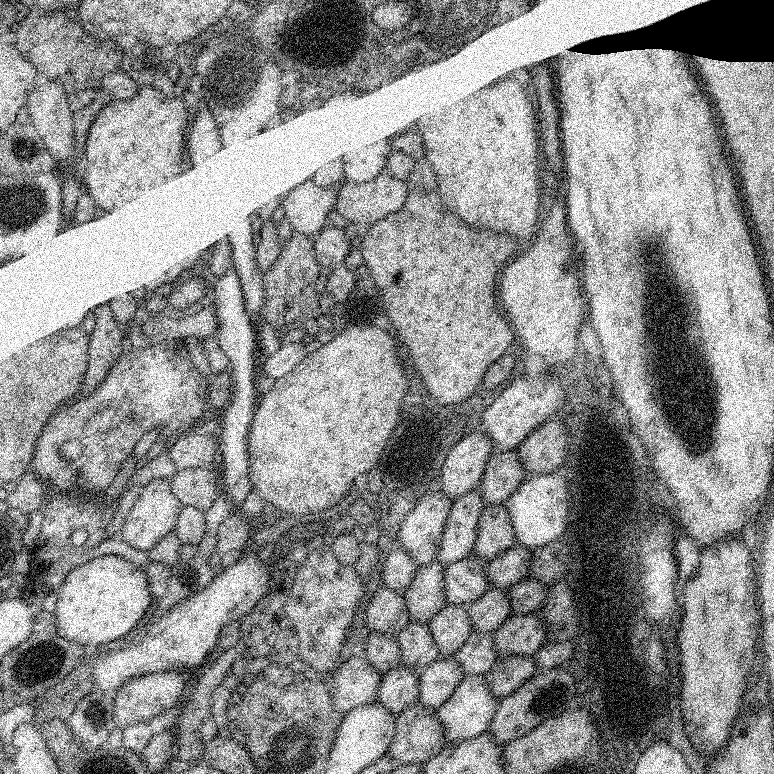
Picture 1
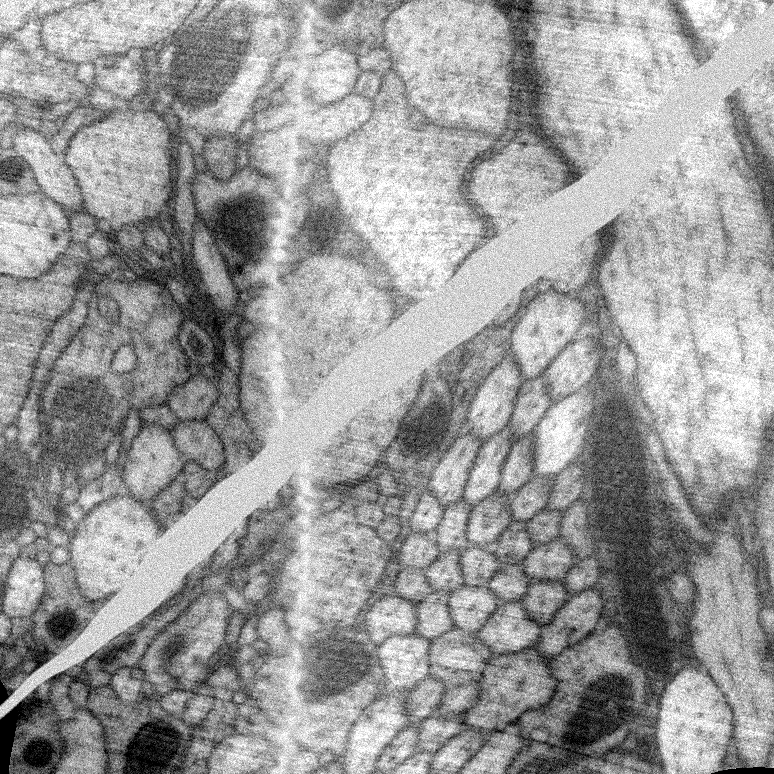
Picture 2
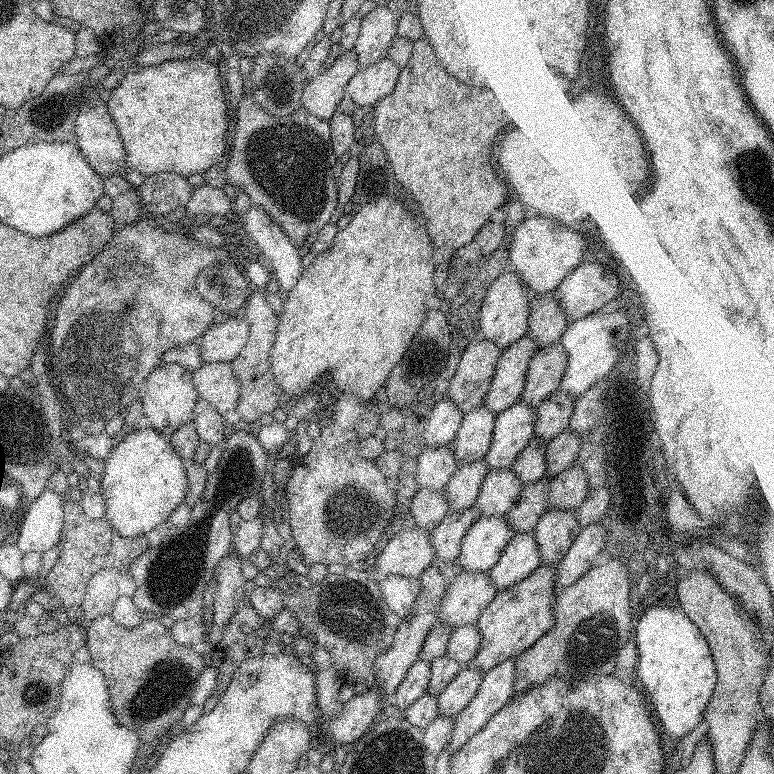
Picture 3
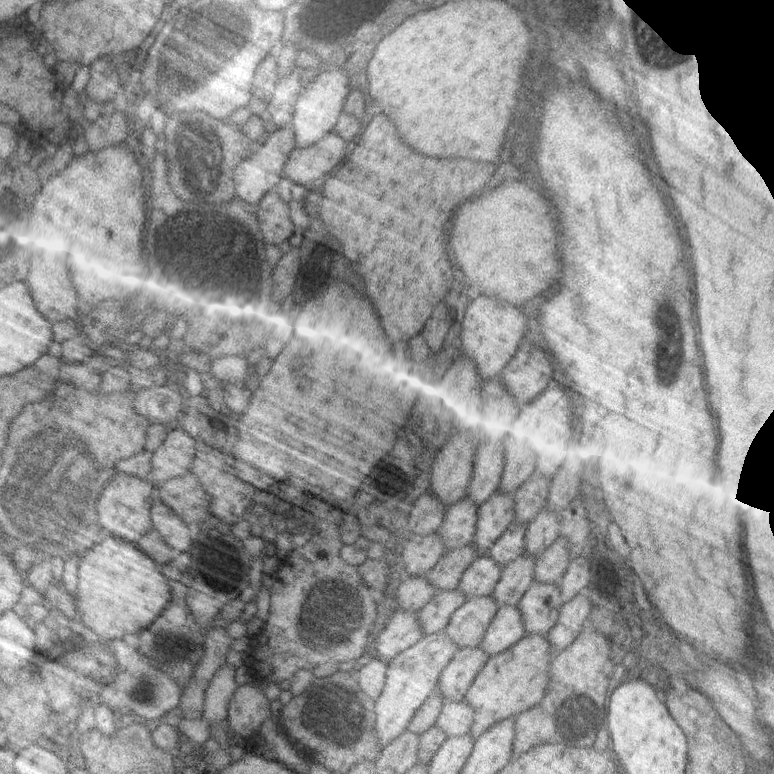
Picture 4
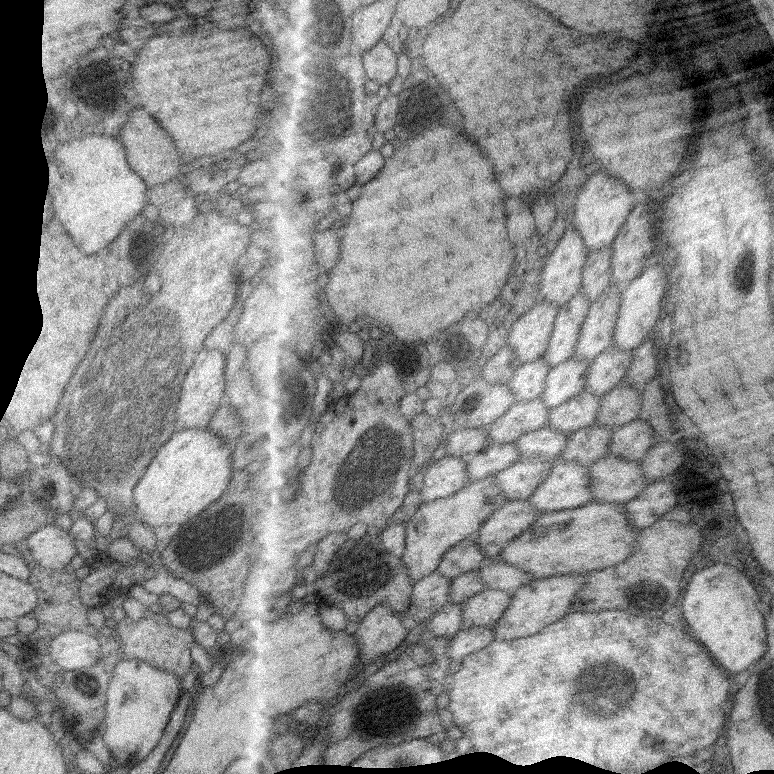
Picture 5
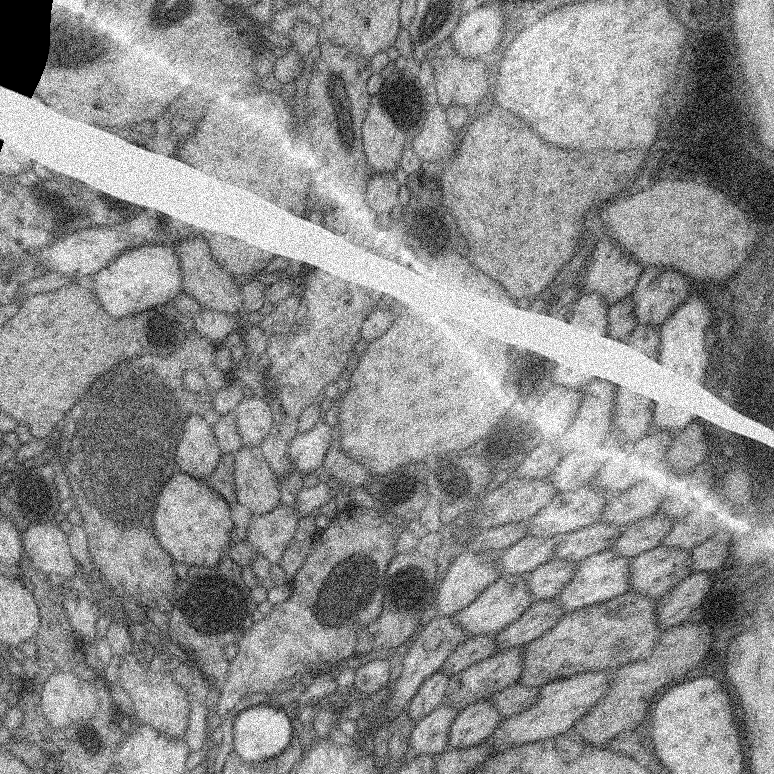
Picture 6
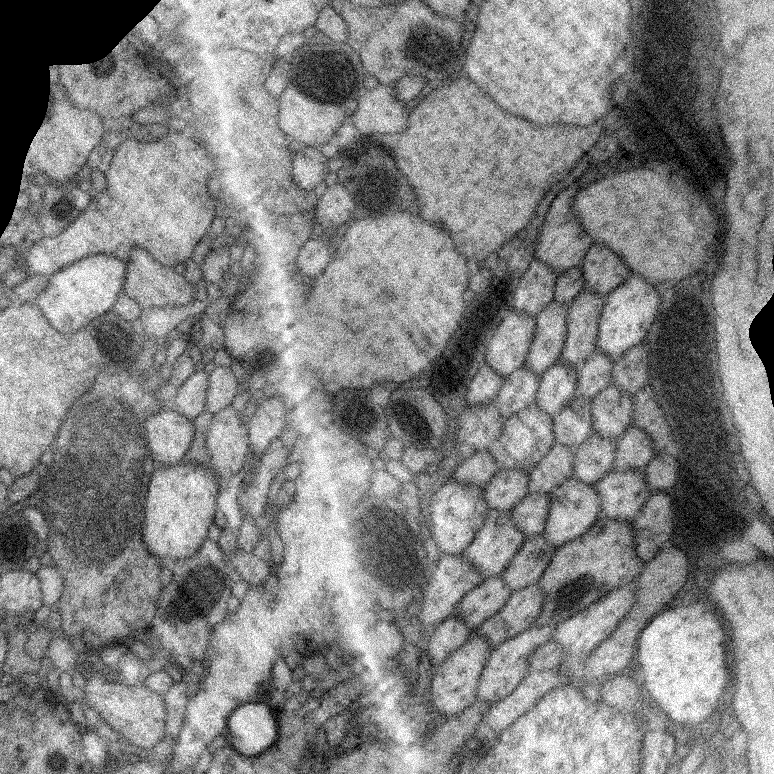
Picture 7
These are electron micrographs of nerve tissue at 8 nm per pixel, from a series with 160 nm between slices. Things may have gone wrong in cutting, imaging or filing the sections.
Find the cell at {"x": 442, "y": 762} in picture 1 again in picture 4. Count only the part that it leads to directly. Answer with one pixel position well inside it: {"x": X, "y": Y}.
{"x": 519, "y": 678}

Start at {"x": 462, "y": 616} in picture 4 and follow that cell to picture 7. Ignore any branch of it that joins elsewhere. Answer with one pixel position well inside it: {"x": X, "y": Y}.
{"x": 530, "y": 515}

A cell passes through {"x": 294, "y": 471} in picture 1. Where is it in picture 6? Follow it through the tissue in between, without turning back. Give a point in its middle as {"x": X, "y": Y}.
{"x": 434, "y": 385}

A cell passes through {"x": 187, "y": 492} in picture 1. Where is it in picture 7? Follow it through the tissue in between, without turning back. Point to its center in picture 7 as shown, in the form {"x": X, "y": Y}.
{"x": 227, "y": 437}

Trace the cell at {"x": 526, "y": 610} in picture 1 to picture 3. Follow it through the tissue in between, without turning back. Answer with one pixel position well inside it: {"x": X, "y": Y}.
{"x": 562, "y": 452}

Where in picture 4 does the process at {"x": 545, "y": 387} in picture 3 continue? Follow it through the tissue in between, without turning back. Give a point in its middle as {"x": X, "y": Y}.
{"x": 522, "y": 455}

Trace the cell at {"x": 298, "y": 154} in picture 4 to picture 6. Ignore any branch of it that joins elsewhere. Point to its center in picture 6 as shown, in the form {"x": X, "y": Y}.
{"x": 437, "y": 141}

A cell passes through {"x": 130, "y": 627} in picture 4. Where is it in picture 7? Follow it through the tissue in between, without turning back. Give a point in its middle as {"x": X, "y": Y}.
{"x": 180, "y": 502}

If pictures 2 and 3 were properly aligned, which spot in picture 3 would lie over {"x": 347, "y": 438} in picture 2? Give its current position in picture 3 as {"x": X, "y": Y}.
{"x": 344, "y": 365}

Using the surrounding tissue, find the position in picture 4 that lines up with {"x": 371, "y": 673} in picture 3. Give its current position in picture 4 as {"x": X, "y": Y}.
{"x": 338, "y": 772}

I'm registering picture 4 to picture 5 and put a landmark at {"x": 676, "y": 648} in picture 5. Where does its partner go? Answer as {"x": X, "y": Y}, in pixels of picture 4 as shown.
{"x": 611, "y": 772}

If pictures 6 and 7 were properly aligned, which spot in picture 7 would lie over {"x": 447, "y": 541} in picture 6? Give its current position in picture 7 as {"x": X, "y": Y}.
{"x": 407, "y": 484}

